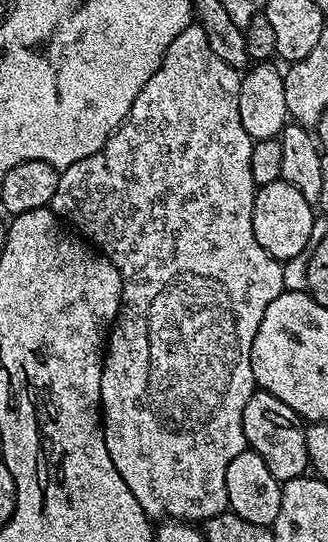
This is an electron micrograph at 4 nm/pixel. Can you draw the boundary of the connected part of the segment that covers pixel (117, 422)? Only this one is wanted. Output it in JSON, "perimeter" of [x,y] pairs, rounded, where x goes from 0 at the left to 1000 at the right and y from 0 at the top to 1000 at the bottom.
{"perimeter":[[[595,41],[576,44],[555,63],[543,63],[543,70],[530,70],[530,77],[518,77],[518,92],[506,92],[494,122],[470,144],[433,159],[421,181],[409,181],[409,196],[396,196],[396,210],[363,240],[329,253],[323,269],[311,269],[299,284],[274,284],[274,292],[250,292],[250,299],[226,299],[226,306],[183,317],[177,351],[165,351],[152,378],[198,415],[216,417],[271,452],[302,459],[366,500],[366,577],[326,622],[317,649],[305,714],[311,788],[323,830],[335,830],[348,860],[384,897],[396,899],[409,919],[421,921],[436,945],[463,959],[619,963],[698,939],[689,860],[701,860],[701,852],[713,852],[713,845],[756,827],[756,810],[738,793],[738,756],[750,756],[750,742],[762,742],[768,725],[784,721],[762,668],[774,616],[787,616],[787,601],[799,601],[811,565],[823,565],[823,557],[835,557],[835,550],[848,550],[848,542],[872,531],[866,502],[854,496],[863,494],[857,482],[799,461],[799,454],[787,454],[787,439],[774,439],[768,389],[787,343],[762,321],[762,277],[774,262],[750,240],[738,240],[738,218],[726,210],[732,144],[735,135],[723,127],[689,122],[689,114],[677,114],[677,107],[640,92],[640,77],[628,77],[628,63],[610,46]]]}

